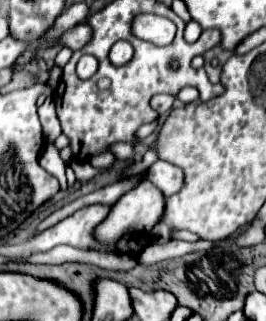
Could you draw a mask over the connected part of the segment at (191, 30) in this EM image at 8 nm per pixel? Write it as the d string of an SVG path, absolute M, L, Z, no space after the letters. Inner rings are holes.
M188 22L186 24L186 30L184 30L184 40L188 42L188 44L194 44L198 38L200 38L200 34L202 34L202 30L200 30L200 26L198 26L198 22Z

